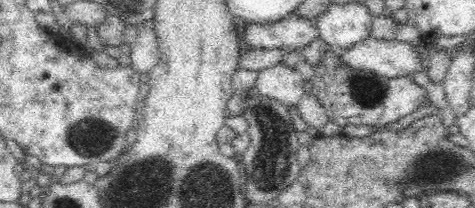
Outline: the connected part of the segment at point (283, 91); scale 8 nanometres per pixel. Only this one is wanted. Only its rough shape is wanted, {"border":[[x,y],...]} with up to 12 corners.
{"border":[[278,63],[258,72],[255,93],[297,106],[305,81]]}

